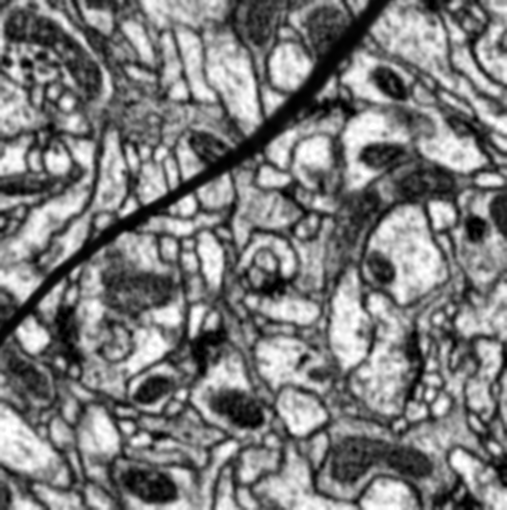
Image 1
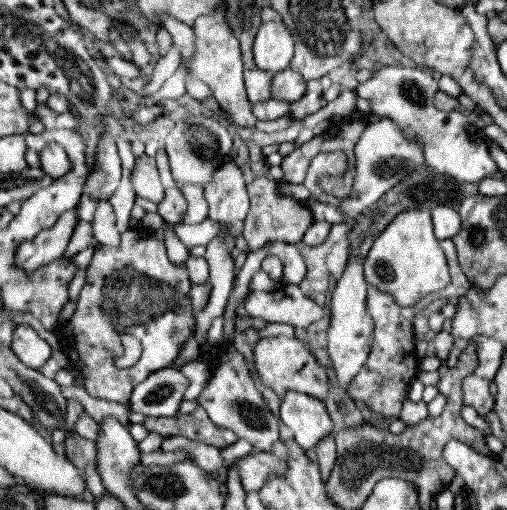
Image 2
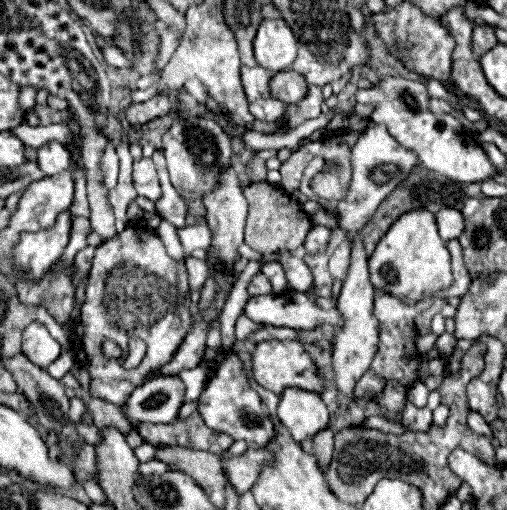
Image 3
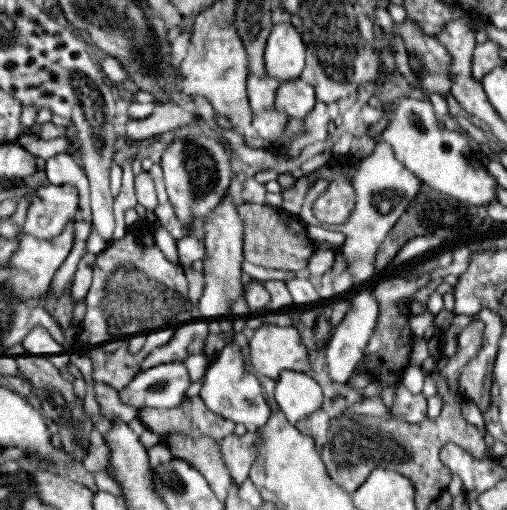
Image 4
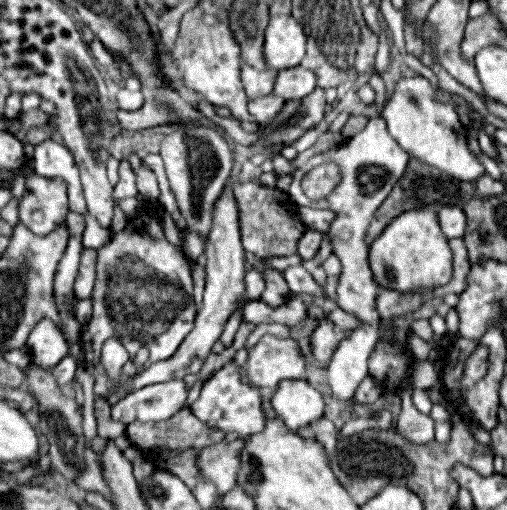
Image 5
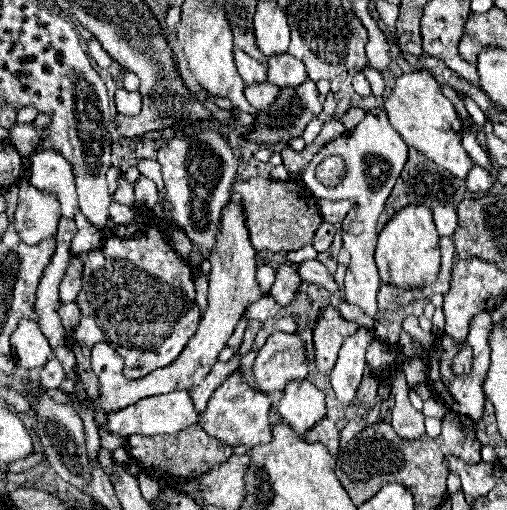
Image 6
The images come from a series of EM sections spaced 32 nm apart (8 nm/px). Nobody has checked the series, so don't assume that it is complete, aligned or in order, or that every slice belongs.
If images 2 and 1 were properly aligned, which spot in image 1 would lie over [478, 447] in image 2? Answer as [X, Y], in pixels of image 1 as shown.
[483, 455]

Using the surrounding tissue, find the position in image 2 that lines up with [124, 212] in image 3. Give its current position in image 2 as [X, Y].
[126, 213]

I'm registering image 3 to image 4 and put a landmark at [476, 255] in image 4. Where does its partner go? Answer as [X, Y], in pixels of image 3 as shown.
[474, 273]

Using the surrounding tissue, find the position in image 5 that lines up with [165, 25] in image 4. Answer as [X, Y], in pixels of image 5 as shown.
[152, 17]

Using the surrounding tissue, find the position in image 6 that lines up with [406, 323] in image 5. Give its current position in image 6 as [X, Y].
[399, 320]

